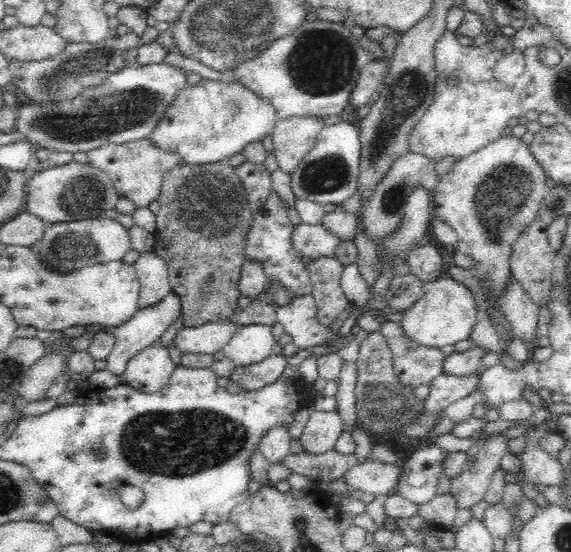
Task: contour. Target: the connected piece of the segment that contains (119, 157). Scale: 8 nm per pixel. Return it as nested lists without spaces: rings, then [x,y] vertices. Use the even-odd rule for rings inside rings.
[[[143,138],[124,144],[106,144],[87,152],[87,160],[94,168],[98,168],[109,175],[119,196],[131,200],[137,207],[149,206],[157,200],[161,191],[163,176],[183,160],[173,152],[166,152],[156,148],[151,140]]]

